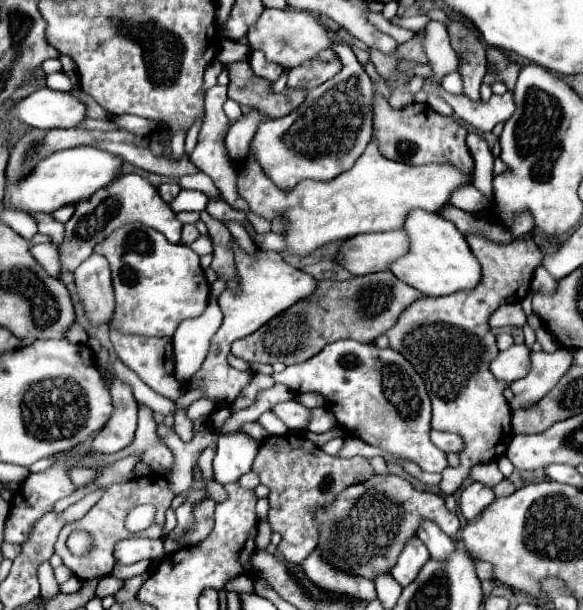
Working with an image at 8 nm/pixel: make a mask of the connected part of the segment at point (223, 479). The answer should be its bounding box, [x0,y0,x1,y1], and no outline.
[214,434,260,486]

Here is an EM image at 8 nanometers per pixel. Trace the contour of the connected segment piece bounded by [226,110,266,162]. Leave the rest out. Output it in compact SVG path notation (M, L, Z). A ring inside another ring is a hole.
M250 110L230 126L226 134L226 148L234 162L240 162L246 158L246 148L250 146L256 126L260 126L262 120L266 120L266 116L260 114L260 110Z

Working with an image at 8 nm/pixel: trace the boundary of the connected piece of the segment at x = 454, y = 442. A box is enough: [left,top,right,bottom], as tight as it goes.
[432,430,464,454]

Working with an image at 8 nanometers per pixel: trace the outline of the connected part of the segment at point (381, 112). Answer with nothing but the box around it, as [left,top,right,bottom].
[374,94,474,172]

